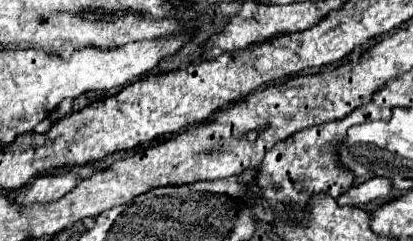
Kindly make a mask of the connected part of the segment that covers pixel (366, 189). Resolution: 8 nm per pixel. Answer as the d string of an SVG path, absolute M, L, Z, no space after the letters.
M369 179L357 187L351 187L349 191L345 191L337 203L373 203L377 199L383 199L391 193L391 183L389 181L383 181L383 179Z

